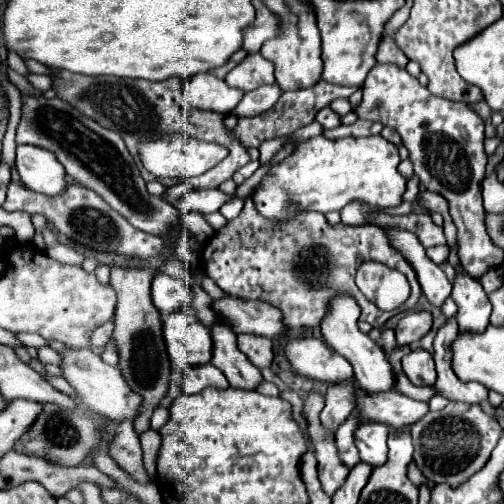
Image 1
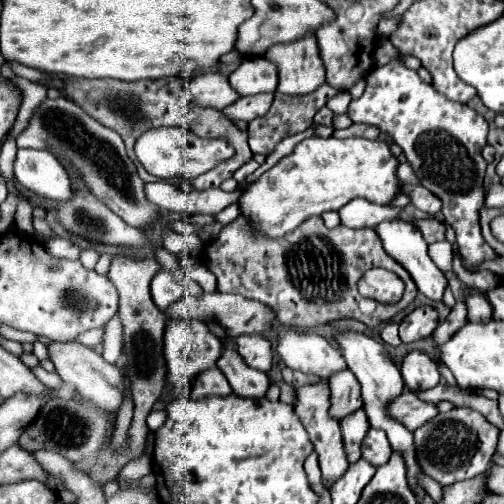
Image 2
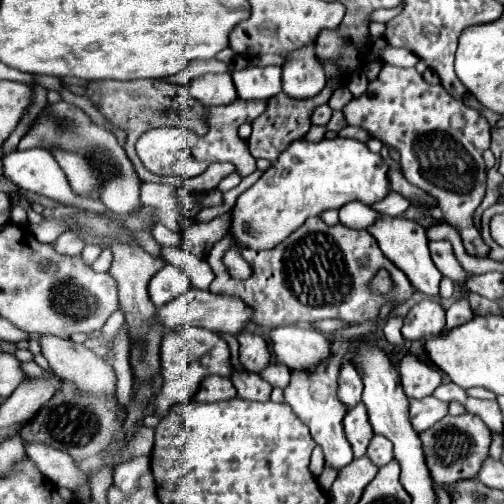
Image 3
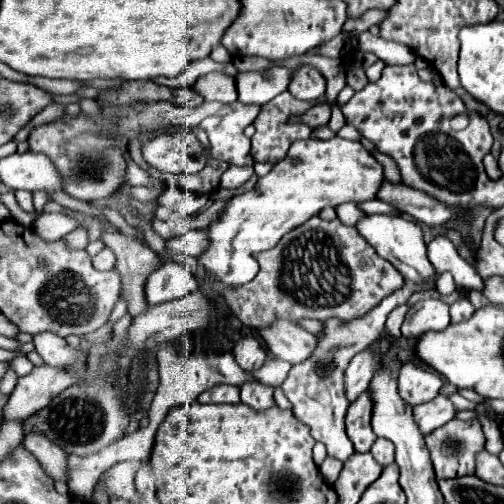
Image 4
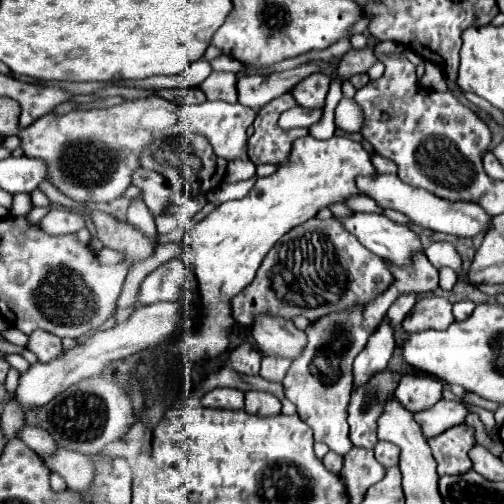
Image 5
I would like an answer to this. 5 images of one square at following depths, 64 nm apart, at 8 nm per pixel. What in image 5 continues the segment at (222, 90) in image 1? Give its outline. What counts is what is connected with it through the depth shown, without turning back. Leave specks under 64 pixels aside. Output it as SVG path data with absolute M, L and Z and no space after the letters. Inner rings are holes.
M212 72L202 84L200 90L206 94L208 100L224 100L224 102L238 102L236 96L236 76L230 72Z

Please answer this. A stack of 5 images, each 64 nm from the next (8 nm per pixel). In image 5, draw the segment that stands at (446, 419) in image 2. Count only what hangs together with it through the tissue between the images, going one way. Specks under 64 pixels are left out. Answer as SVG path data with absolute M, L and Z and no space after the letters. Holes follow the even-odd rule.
M462 424L428 440L438 464L438 476L464 474L472 468L468 450L476 444L474 428Z

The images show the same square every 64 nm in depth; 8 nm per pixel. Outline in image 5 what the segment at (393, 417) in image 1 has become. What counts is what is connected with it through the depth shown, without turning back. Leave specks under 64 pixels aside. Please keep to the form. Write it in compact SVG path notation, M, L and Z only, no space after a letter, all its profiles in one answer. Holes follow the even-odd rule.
M440 400L436 406L422 410L414 416L414 420L420 424L426 438L438 436L446 432L448 428L454 428L456 424L464 424L464 418L470 414L470 410L458 402L458 400Z

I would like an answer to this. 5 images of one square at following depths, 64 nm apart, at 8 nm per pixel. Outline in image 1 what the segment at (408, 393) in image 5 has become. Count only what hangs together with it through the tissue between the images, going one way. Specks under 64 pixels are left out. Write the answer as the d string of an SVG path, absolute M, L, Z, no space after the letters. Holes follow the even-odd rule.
M412 350L402 358L402 370L416 386L432 386L436 382L436 370L432 354L426 350Z

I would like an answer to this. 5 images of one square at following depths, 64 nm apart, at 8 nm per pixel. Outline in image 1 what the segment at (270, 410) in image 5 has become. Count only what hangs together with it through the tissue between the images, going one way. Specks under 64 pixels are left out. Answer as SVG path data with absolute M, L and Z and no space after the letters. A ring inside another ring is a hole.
M220 320L214 324L214 328L210 332L212 332L212 340L214 340L212 364L224 372L224 376L228 378L232 388L256 390L262 382L262 374L238 350L236 334L232 334L232 330Z

